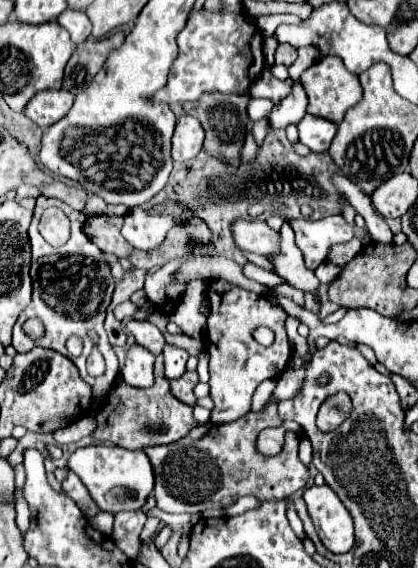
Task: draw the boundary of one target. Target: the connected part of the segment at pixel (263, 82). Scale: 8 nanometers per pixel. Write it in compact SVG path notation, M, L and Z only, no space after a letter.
M261 74L261 78L257 78L253 88L249 90L249 96L253 96L253 98L269 98L269 100L273 100L277 104L279 100L289 96L289 90L293 90L293 78L277 80L275 76Z

